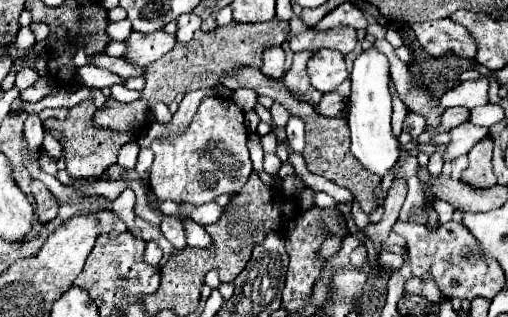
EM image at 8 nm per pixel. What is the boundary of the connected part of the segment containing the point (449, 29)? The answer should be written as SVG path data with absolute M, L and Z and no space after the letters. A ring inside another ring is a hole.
M442 18L436 22L428 20L410 26L422 48L436 58L444 56L446 52L452 52L462 58L476 56L476 42L472 40L470 32L462 24L456 24L450 18Z

